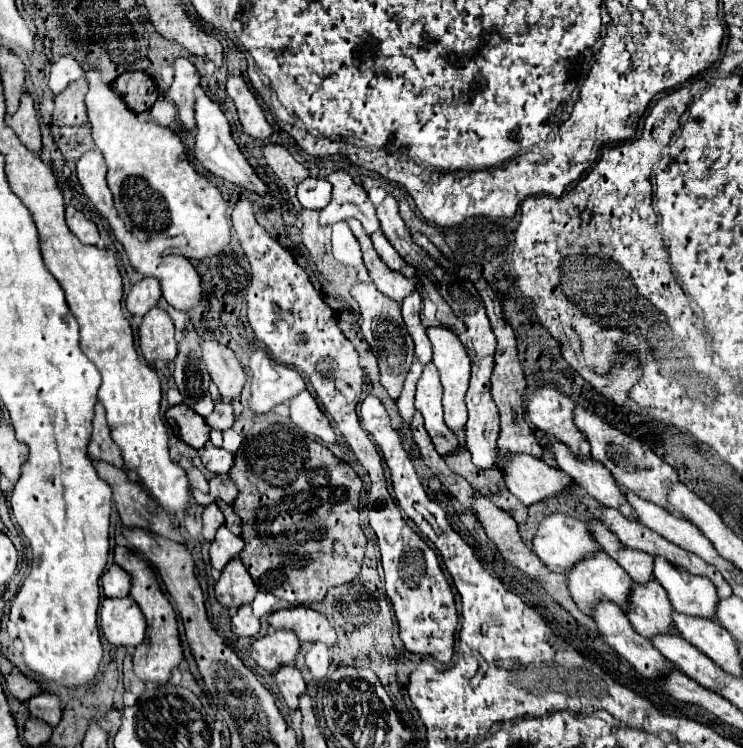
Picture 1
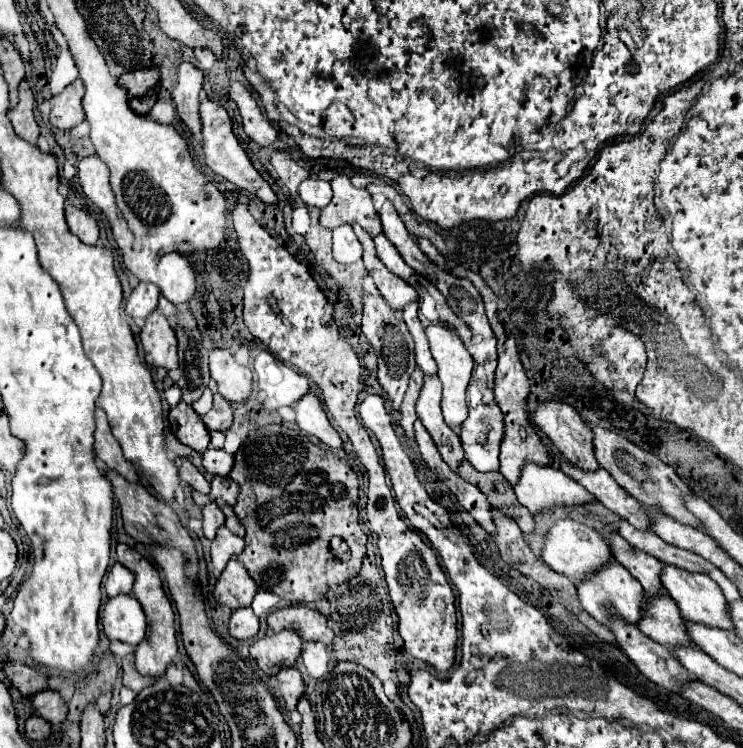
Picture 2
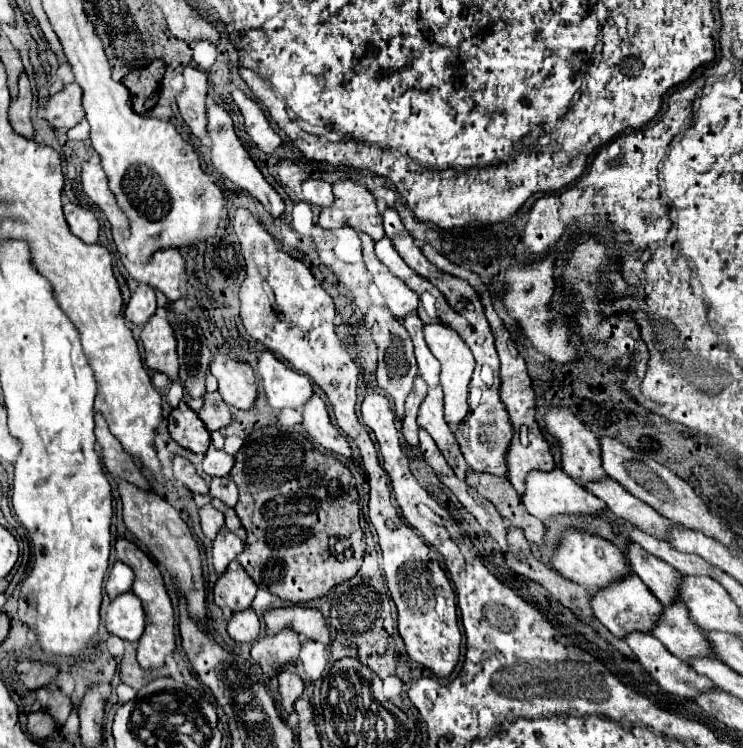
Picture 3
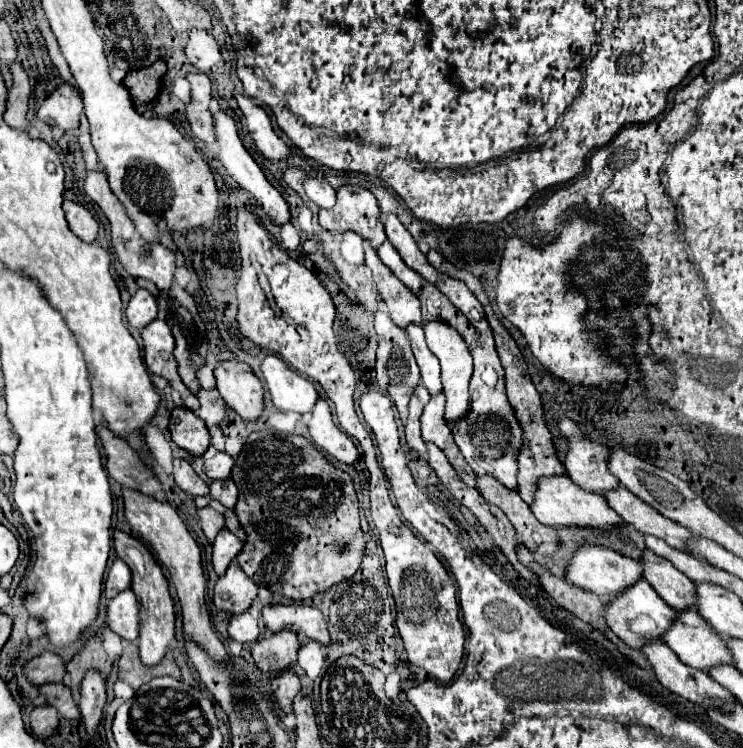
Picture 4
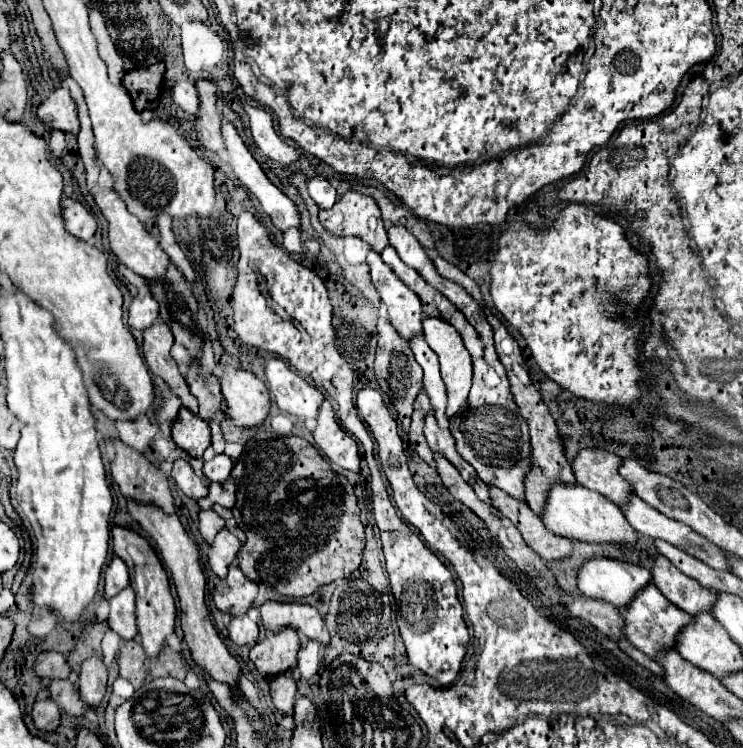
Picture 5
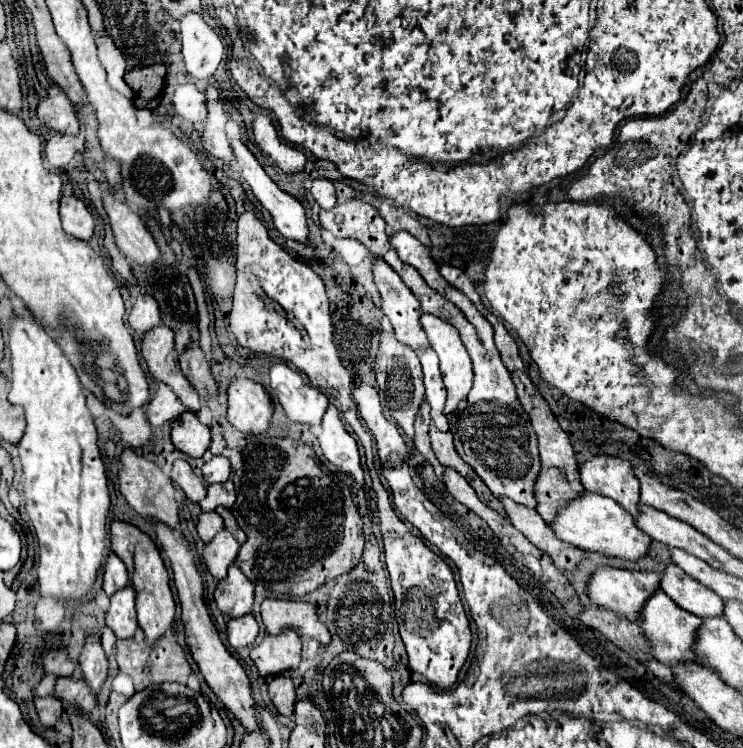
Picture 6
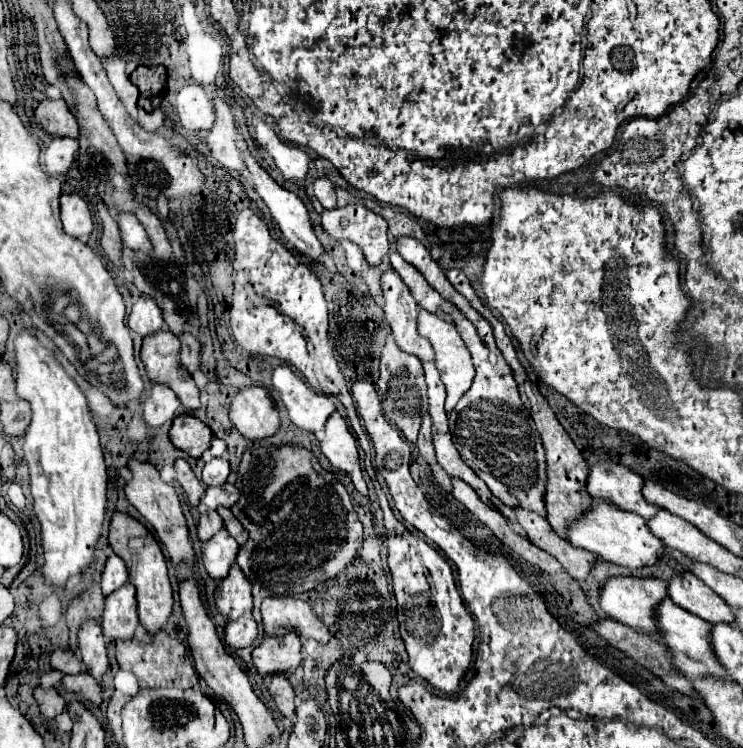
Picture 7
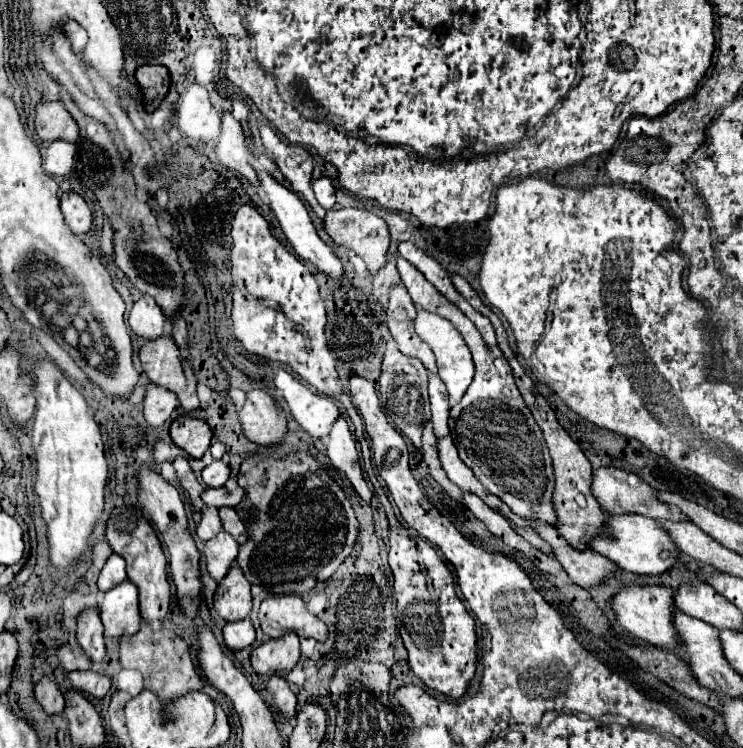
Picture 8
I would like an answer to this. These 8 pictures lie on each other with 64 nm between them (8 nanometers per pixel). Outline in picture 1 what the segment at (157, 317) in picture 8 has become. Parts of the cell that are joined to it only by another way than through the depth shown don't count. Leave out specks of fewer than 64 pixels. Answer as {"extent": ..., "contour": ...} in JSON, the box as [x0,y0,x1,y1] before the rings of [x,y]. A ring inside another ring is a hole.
{"extent":[126,278,162,318],"contour":[[[142,278],[138,284],[132,286],[130,294],[126,296],[126,310],[132,316],[140,318],[158,304],[160,296],[162,296],[160,282],[156,282],[156,278]]]}

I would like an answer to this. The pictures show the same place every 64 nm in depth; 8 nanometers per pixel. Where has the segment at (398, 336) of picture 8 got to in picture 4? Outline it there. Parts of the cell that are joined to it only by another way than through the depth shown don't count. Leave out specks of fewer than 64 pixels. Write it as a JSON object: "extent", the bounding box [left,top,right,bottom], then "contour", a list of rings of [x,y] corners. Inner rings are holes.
{"extent":[364,240,422,328],"contour":[[[364,240],[364,254],[366,254],[366,266],[372,272],[372,280],[382,296],[382,300],[388,306],[388,314],[392,322],[400,328],[408,328],[408,324],[422,324],[420,314],[420,300],[418,296],[408,290],[384,264],[380,264],[380,258],[376,256],[376,250],[370,246],[368,240]]]}

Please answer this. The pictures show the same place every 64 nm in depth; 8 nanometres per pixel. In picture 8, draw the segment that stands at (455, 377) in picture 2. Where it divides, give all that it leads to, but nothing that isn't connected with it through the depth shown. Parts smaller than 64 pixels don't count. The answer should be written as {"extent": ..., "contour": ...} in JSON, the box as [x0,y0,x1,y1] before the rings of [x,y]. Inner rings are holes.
{"extent":[414,310,474,406],"contour":[[[418,310],[414,326],[416,326],[416,334],[434,352],[436,364],[438,364],[438,370],[440,370],[440,378],[442,378],[442,382],[446,384],[446,388],[450,392],[450,406],[456,406],[462,400],[466,388],[470,386],[470,382],[474,378],[474,364],[472,364],[472,356],[470,356],[470,350],[468,350],[466,342],[462,340],[460,332],[446,318],[438,316],[438,314],[432,314],[428,310]]]}

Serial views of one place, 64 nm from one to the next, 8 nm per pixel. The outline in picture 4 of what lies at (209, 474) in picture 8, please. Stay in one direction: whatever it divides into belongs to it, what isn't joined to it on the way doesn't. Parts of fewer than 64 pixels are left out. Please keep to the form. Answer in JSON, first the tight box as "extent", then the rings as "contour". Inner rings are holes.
{"extent":[204,452,234,480],"contour":[[[216,452],[210,460],[204,462],[204,472],[208,478],[212,480],[220,480],[220,478],[228,478],[230,470],[234,466],[234,458],[228,456],[226,452]]]}

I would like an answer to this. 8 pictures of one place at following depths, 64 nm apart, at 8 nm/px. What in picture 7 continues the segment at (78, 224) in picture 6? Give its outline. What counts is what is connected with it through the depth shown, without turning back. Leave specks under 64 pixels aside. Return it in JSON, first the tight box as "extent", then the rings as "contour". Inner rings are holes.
{"extent":[62,194,92,238],"contour":[[[62,194],[62,224],[74,238],[86,238],[92,232],[92,214],[78,194]]]}

